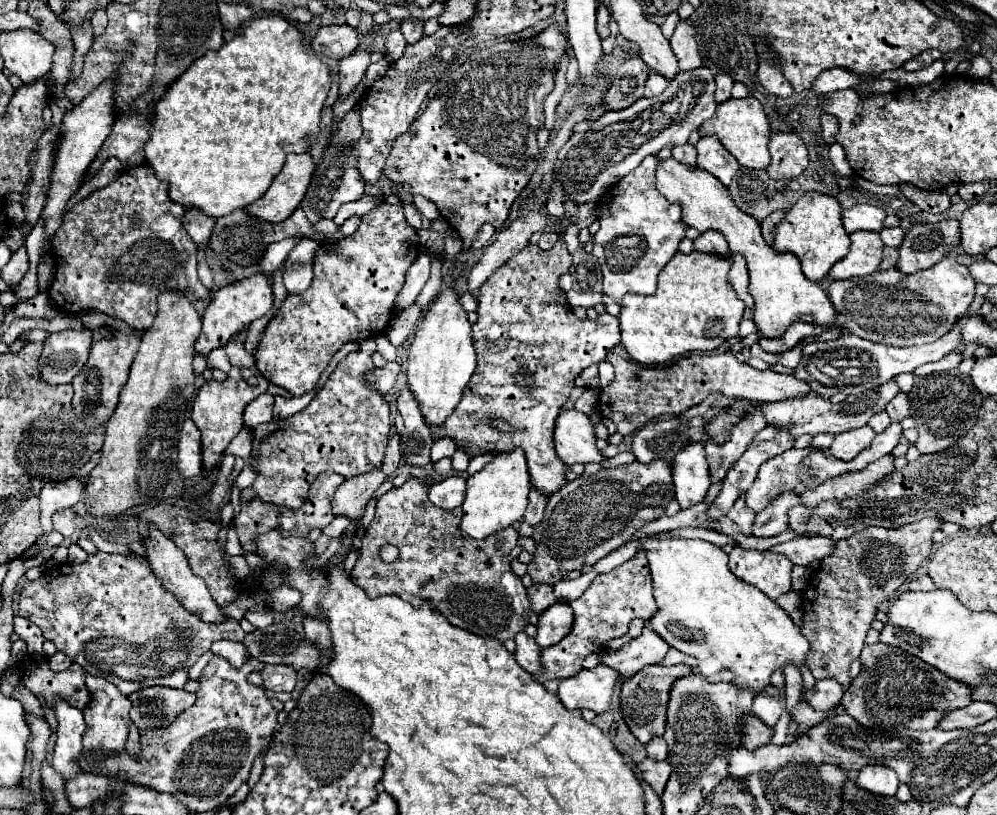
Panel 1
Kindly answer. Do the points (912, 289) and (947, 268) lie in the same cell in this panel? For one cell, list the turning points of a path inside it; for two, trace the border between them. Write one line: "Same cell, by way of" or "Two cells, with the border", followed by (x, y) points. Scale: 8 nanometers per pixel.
Same cell, by way of (929, 284)

